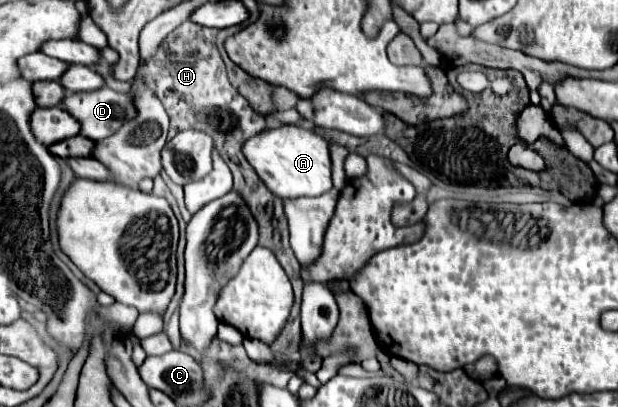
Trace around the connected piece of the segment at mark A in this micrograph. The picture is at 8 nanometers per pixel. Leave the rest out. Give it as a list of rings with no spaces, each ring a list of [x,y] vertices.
[[[299,125],[267,129],[245,141],[243,153],[247,161],[255,167],[263,183],[267,183],[267,187],[281,199],[319,197],[333,189],[329,143],[321,139],[315,131],[309,131]]]

